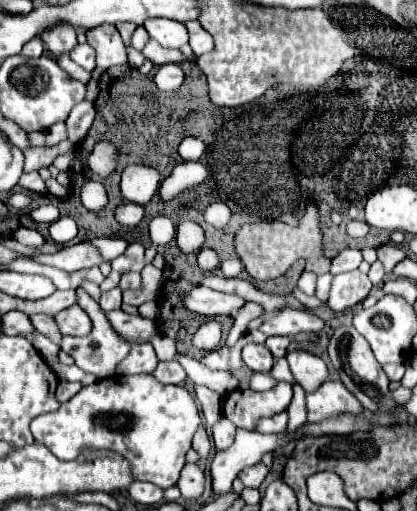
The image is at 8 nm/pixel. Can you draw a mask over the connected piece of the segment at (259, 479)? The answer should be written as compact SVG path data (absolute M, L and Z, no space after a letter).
M258 462L258 464L254 464L254 466L244 468L244 470L238 474L238 478L240 478L240 480L244 482L244 486L248 486L248 488L260 488L260 484L262 484L264 478L268 476L268 472L270 472L270 468L264 466L262 462Z

